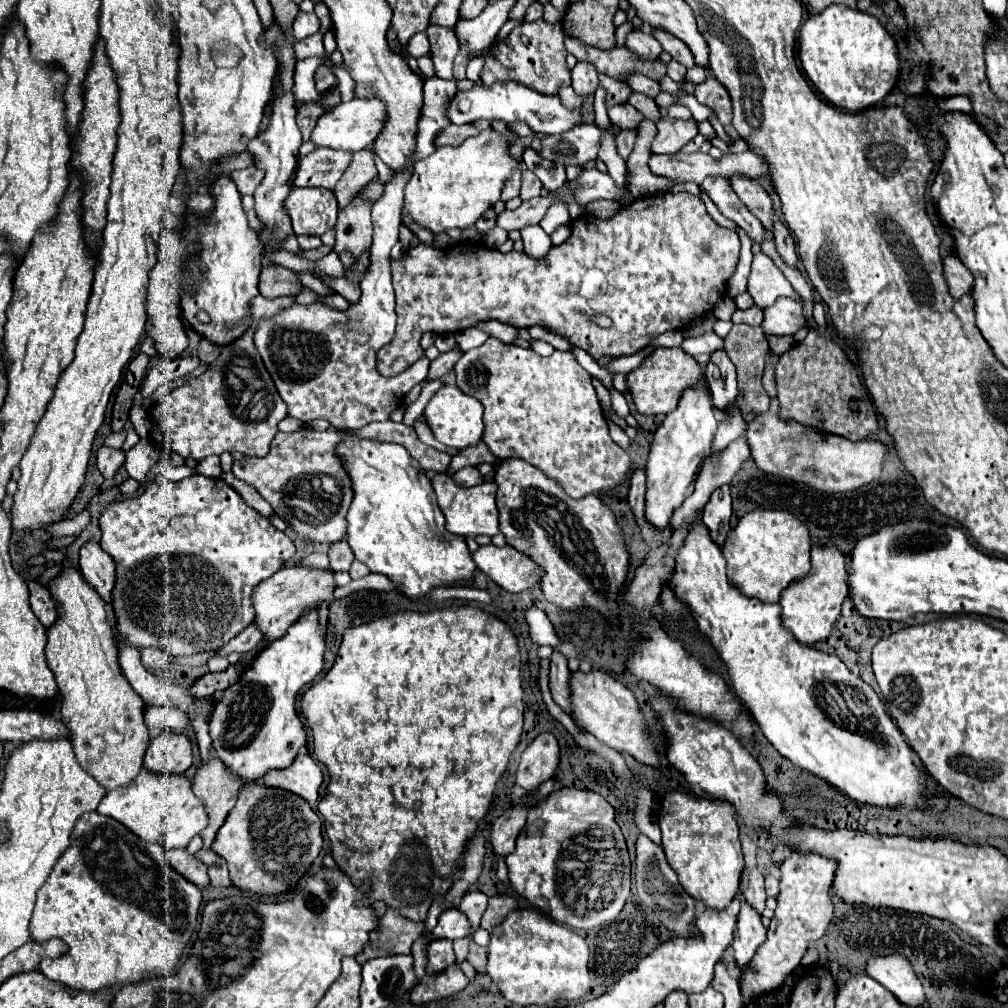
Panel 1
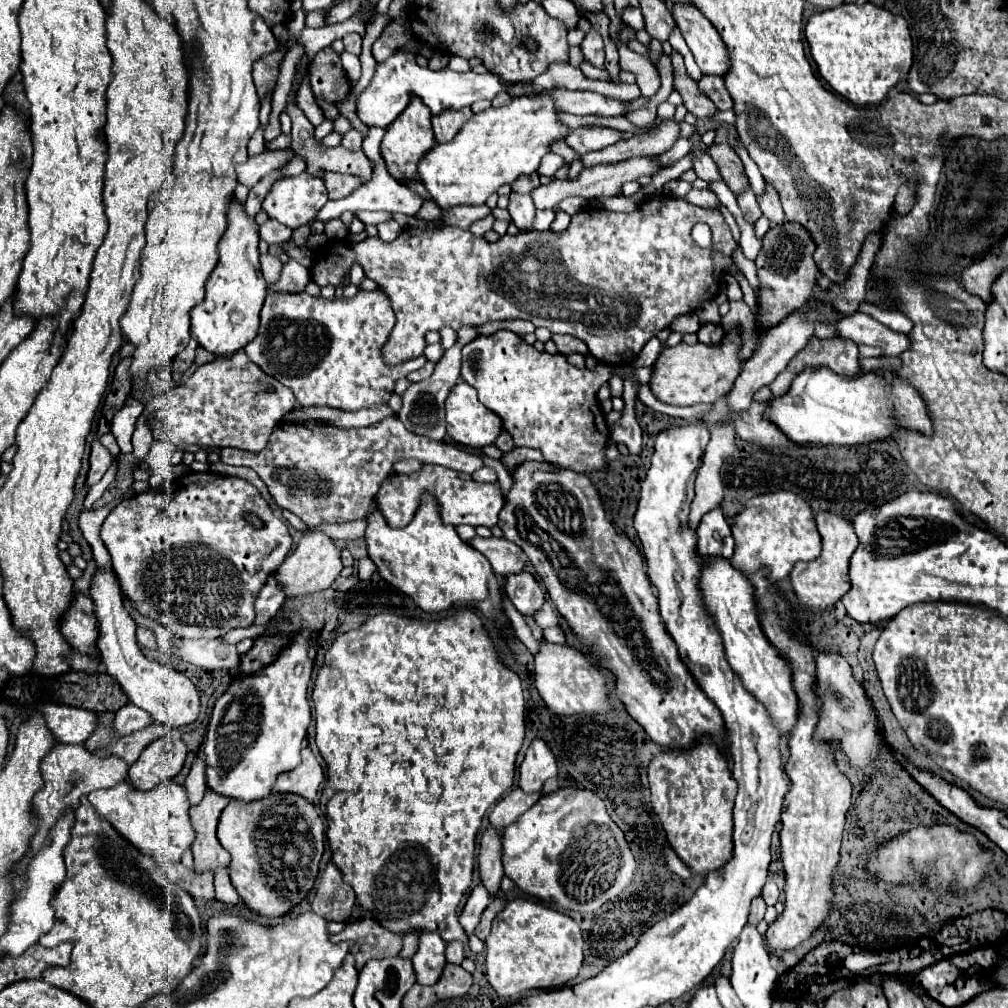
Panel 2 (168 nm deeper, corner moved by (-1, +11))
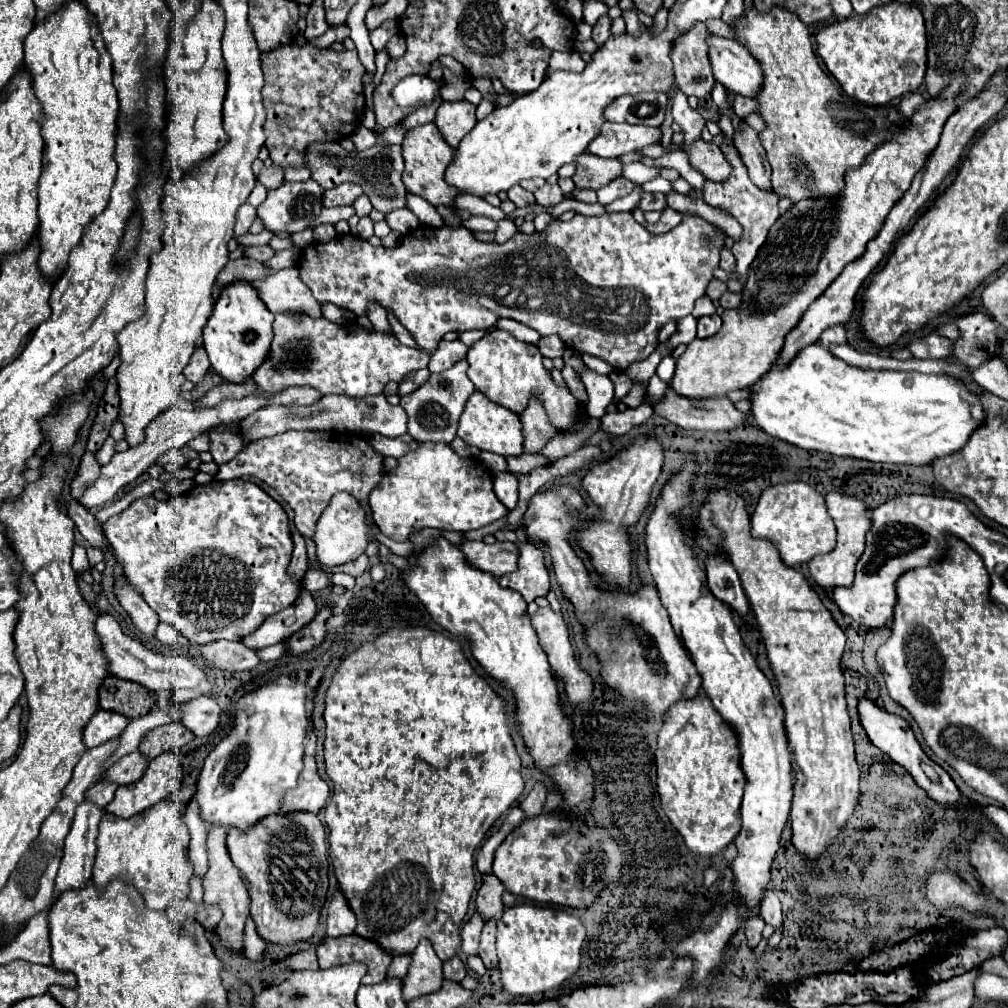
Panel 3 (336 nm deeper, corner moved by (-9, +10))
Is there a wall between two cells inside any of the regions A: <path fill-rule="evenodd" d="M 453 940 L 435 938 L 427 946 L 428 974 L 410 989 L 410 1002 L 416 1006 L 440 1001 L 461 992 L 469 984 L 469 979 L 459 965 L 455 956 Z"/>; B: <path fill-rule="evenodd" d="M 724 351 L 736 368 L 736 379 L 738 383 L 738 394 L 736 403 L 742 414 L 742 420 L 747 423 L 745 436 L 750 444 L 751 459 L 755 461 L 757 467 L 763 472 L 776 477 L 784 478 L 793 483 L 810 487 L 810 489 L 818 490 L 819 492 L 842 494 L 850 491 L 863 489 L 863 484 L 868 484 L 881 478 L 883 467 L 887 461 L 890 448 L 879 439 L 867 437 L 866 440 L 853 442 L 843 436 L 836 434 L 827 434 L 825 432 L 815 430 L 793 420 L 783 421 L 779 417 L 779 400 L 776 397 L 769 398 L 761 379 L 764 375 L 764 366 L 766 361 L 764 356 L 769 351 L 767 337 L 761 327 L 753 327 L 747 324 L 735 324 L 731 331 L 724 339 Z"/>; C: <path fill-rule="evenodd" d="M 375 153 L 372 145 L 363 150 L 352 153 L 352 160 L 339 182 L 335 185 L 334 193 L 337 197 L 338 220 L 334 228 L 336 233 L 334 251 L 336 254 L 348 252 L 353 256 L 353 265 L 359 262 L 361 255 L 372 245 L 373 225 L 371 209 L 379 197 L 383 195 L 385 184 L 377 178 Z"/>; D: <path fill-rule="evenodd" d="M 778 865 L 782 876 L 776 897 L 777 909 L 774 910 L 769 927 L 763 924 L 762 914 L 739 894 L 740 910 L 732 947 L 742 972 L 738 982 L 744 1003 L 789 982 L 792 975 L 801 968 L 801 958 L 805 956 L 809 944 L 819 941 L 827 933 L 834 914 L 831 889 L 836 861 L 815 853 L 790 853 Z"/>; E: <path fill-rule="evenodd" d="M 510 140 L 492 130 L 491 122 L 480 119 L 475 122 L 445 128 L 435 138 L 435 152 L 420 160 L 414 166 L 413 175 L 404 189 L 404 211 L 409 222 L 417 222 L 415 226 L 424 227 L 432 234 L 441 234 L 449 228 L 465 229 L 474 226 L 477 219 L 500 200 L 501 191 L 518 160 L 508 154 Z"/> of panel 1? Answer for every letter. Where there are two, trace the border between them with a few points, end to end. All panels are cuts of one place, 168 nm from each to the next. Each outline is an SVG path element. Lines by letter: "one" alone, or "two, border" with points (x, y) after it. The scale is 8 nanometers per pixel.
A: two, border (456, 963), (440, 971), (428, 973)
B: two, border (770, 399), (767, 409), (762, 411), (747, 425)
C: two, border (376, 177), (357, 192), (340, 209)
D: two, border (767, 927), (766, 939), (757, 948), (741, 971)
E: two, border (492, 130), (481, 131), (477, 135), (465, 139), (459, 145), (448, 144), (436, 147)

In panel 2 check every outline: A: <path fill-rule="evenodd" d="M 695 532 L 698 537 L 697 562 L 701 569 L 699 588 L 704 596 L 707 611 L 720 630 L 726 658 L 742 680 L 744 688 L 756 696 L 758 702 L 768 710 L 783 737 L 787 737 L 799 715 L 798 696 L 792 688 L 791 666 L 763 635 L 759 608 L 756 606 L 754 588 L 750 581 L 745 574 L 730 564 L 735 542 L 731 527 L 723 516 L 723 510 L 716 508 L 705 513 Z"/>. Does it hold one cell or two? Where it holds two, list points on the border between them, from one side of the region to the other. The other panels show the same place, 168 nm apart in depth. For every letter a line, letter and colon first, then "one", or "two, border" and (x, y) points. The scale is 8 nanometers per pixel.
A: two, border (698, 557), (706, 560), (715, 556), (722, 556), (728, 560)

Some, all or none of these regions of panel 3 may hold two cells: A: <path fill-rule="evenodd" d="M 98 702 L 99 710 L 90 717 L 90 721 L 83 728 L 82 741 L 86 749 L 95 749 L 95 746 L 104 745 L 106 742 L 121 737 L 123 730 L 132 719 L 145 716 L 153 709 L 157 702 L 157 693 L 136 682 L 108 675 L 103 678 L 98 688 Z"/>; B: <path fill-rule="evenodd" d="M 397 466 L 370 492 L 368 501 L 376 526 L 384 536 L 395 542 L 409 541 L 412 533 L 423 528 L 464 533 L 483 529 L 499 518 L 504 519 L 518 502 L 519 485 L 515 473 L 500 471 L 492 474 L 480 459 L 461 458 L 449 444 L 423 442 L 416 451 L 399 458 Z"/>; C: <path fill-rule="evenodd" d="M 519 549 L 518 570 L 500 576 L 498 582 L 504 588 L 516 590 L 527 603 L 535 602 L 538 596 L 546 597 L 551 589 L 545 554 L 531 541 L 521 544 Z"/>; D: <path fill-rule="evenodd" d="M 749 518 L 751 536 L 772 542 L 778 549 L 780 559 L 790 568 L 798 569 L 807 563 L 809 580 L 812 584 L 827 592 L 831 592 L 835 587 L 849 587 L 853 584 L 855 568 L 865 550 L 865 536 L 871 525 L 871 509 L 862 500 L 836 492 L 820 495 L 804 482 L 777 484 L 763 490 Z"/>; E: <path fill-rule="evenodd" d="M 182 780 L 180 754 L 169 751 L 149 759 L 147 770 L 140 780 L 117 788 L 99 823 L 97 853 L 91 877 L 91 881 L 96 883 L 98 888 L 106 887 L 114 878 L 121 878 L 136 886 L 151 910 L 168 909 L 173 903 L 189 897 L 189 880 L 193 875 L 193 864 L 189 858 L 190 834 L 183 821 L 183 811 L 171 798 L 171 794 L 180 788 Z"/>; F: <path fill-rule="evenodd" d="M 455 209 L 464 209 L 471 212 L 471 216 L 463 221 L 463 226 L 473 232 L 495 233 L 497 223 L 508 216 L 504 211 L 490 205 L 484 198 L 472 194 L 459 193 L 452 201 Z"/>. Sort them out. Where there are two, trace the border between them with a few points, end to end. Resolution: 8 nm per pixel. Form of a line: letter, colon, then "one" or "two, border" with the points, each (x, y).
A: two, border (99, 709), (113, 710), (130, 720)
B: two, border (492, 474), (490, 477), (493, 493), (508, 511)
C: one
D: two, border (825, 495), (826, 510), (835, 527), (836, 544), (827, 553), (815, 555), (807, 563)
E: two, border (170, 796), (168, 795), (146, 809), (126, 818), (110, 812), (104, 812)
F: two, border (471, 215), (482, 214), (491, 217), (497, 222)

